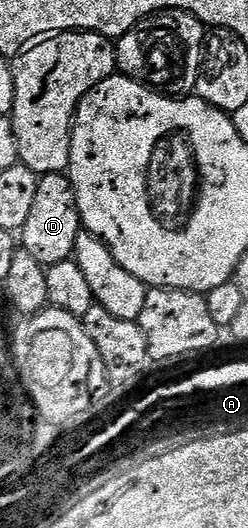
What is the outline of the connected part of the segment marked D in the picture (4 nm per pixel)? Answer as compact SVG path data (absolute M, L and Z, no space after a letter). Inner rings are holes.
M57 172L41 177L36 186L36 202L28 214L20 233L21 247L32 254L43 266L71 259L76 246L76 238L82 228L82 218L78 214L78 203L69 175Z

